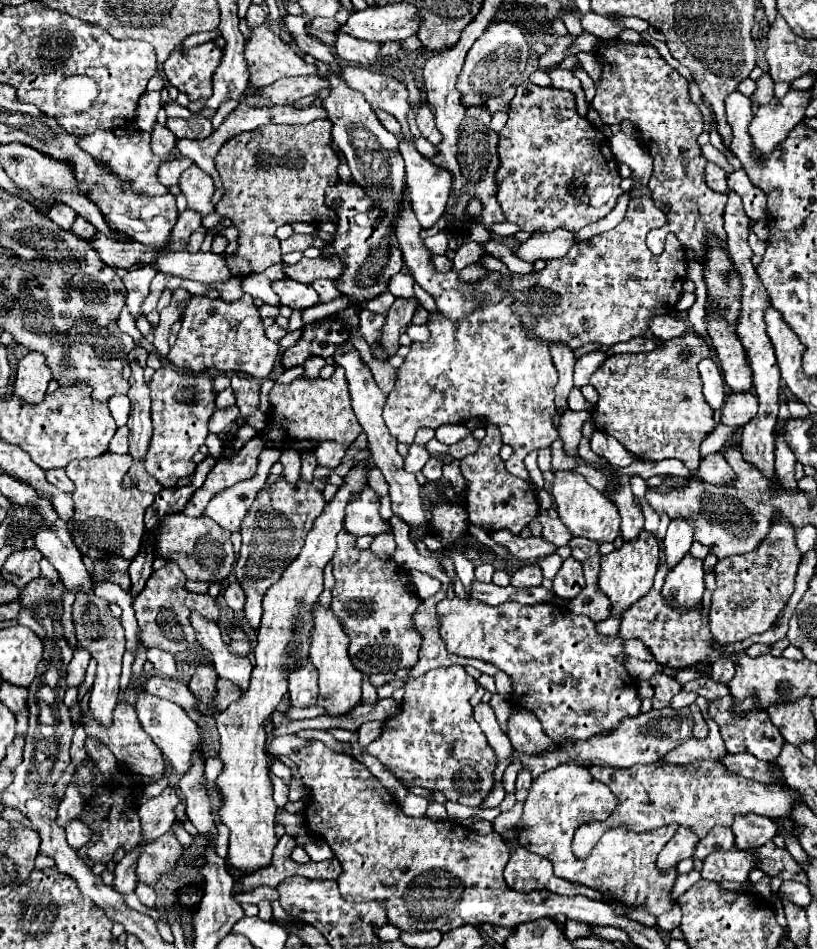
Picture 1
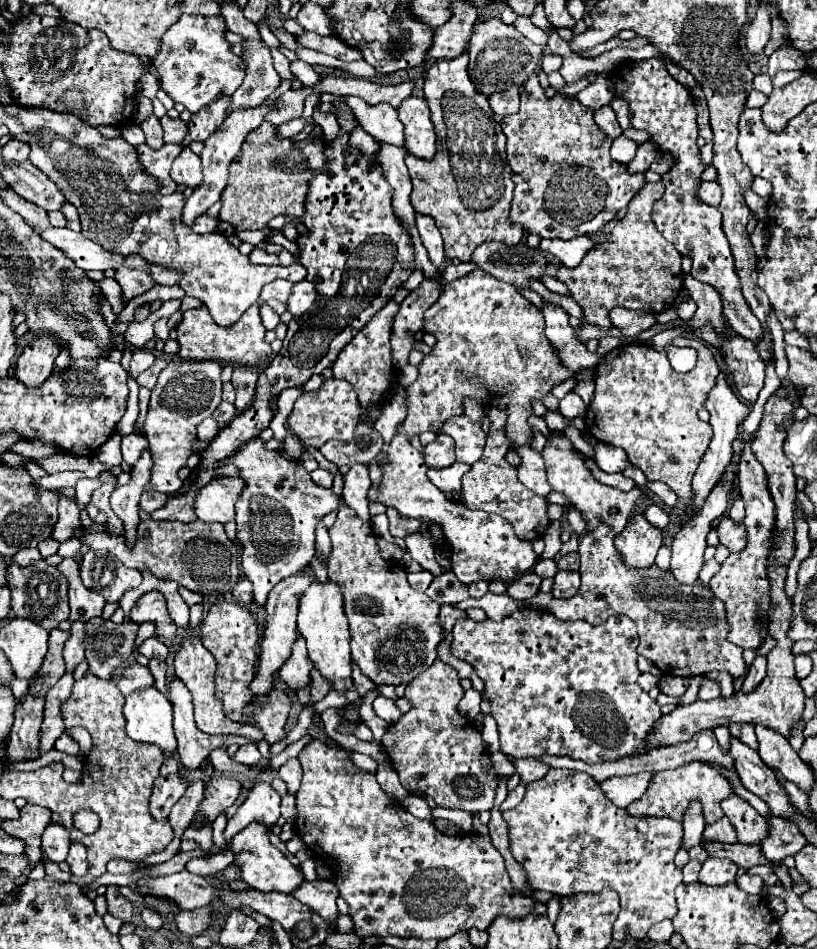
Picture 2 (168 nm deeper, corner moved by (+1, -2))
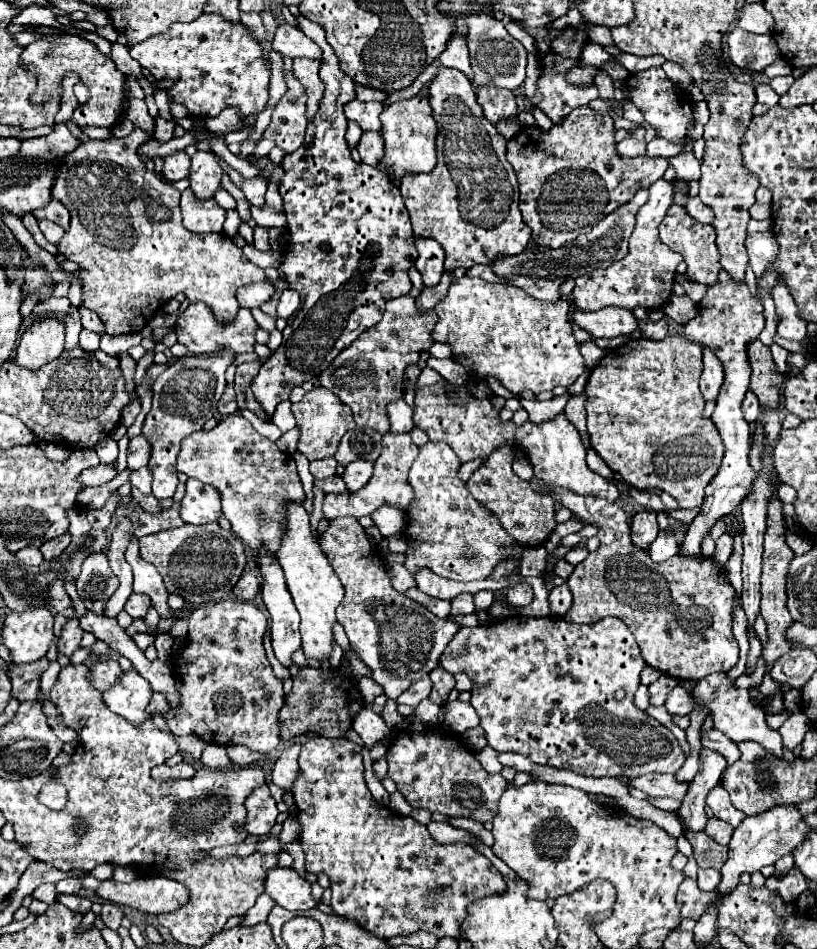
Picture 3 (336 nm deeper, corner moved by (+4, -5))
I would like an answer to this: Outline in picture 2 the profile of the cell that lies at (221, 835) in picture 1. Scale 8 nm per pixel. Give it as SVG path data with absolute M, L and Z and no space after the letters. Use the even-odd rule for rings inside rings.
M256 783L248 799L240 805L236 815L228 821L224 837L230 839L250 823L258 821L266 827L272 827L280 817L280 795L268 783Z

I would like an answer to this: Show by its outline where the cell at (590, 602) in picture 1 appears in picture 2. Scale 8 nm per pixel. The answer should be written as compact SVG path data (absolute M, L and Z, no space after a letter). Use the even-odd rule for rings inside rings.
M604 523L582 537L580 541L580 591L568 601L550 601L548 611L562 621L588 621L590 625L602 623L610 615L628 615L638 625L640 655L650 659L664 675L696 677L710 671L728 671L734 679L746 671L742 647L726 639L730 627L726 623L724 603L714 597L708 585L692 583L682 585L674 579L672 571L654 567L626 567L622 555L614 547L614 531Z

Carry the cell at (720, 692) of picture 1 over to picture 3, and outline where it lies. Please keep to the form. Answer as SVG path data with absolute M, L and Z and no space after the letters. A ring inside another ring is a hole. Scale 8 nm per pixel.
M661 674L659 680L655 680L655 682L649 686L649 692L651 692L651 704L653 704L653 706L665 704L669 692L671 692L677 684L679 684L679 682L677 682L675 678L669 678L669 676Z

